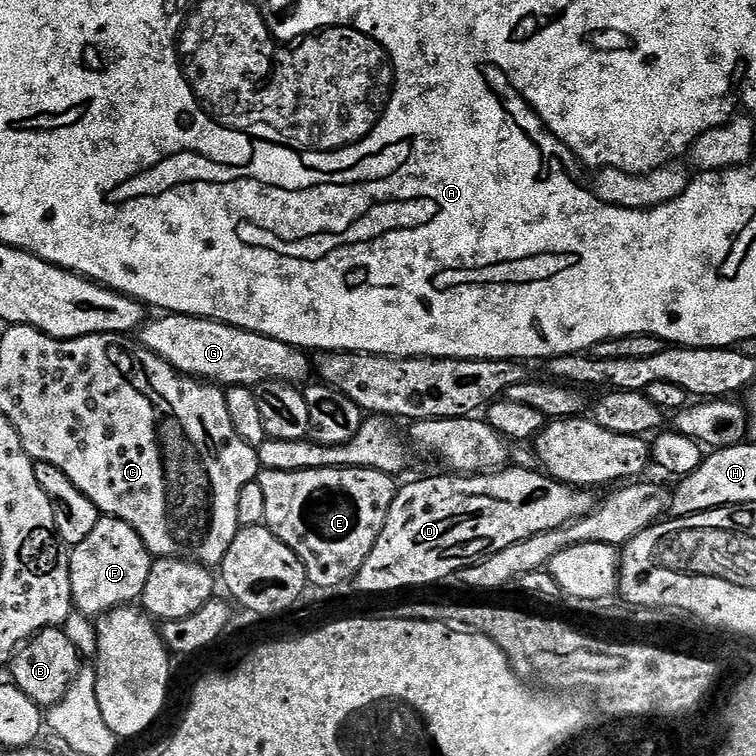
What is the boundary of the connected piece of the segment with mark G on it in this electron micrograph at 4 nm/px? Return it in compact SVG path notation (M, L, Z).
M160 314L157 317L157 320L149 319L139 329L139 343L143 344L147 352L153 352L157 358L165 360L173 370L182 376L211 382L217 386L223 386L225 389L255 389L256 385L267 380L285 380L287 384L299 385L300 380L307 378L308 372L310 376L310 360L307 360L309 357L301 349L292 348L286 342L278 342L269 336L235 328L229 324L220 324L216 320L204 320L200 316Z

